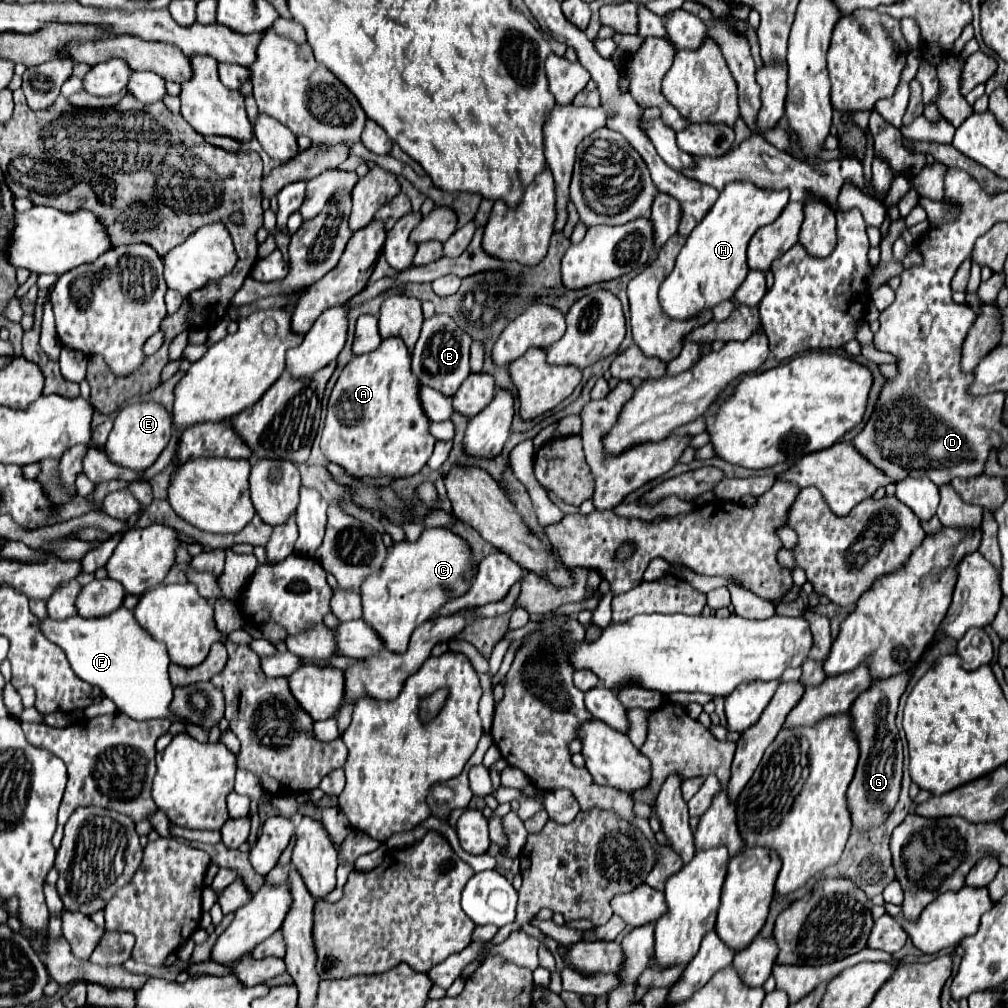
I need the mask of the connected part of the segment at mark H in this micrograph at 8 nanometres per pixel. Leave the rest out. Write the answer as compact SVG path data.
M730 182L702 222L686 238L674 270L660 286L660 304L674 320L688 320L700 312L714 310L722 300L732 300L734 290L748 274L746 248L754 232L774 222L788 204L788 192L772 192L754 186L752 182Z

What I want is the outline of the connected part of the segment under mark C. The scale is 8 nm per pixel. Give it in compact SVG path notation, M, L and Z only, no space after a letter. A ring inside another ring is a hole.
M428 528L420 534L420 538L416 542L402 540L402 542L394 544L394 548L390 550L390 554L382 566L382 572L364 580L364 584L362 584L362 606L364 606L362 618L380 634L380 638L384 640L384 644L390 652L402 654L408 648L408 640L410 640L412 632L422 622L426 622L432 614L436 614L446 602L466 594L466 590L470 588L470 582L474 582L474 576L470 576L470 578L466 576L468 572L476 572L476 562L474 562L470 544L462 536L450 532L448 528Z

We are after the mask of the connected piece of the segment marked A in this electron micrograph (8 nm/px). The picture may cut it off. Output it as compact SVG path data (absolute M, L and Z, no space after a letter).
M394 336L394 338L386 338L382 340L382 344L378 346L378 350L372 350L370 354L360 354L360 356L354 356L346 366L344 370L340 372L338 380L336 380L336 386L330 394L330 400L328 400L328 414L326 414L326 420L324 420L324 430L322 430L322 440L320 440L320 448L324 452L324 456L328 458L328 462L334 462L334 464L340 464L342 468L346 468L348 474L352 476L374 476L374 478L382 478L382 476L390 476L390 478L406 478L406 476L412 476L416 472L420 472L424 468L424 464L428 462L428 458L432 456L432 450L434 450L434 436L430 434L430 418L426 418L426 414L422 414L422 404L418 402L418 390L420 390L420 382L418 378L414 378L414 372L410 370L410 352L406 350L406 344L402 342L402 338Z

